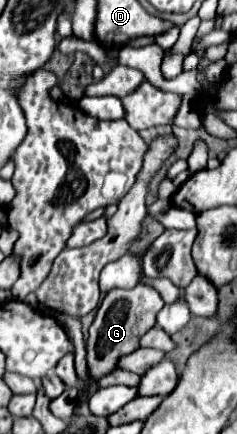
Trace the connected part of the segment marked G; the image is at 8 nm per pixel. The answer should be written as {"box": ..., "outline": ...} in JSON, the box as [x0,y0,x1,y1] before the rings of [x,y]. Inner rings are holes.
{"box":[87,284,163,380],"outline":[[[137,284],[131,290],[121,290],[121,288],[109,290],[103,302],[99,304],[95,320],[89,328],[89,338],[87,338],[89,376],[93,376],[93,380],[99,380],[101,376],[117,368],[121,356],[137,350],[139,338],[155,326],[155,316],[161,308],[163,308],[163,300],[159,292],[149,284]]]}

